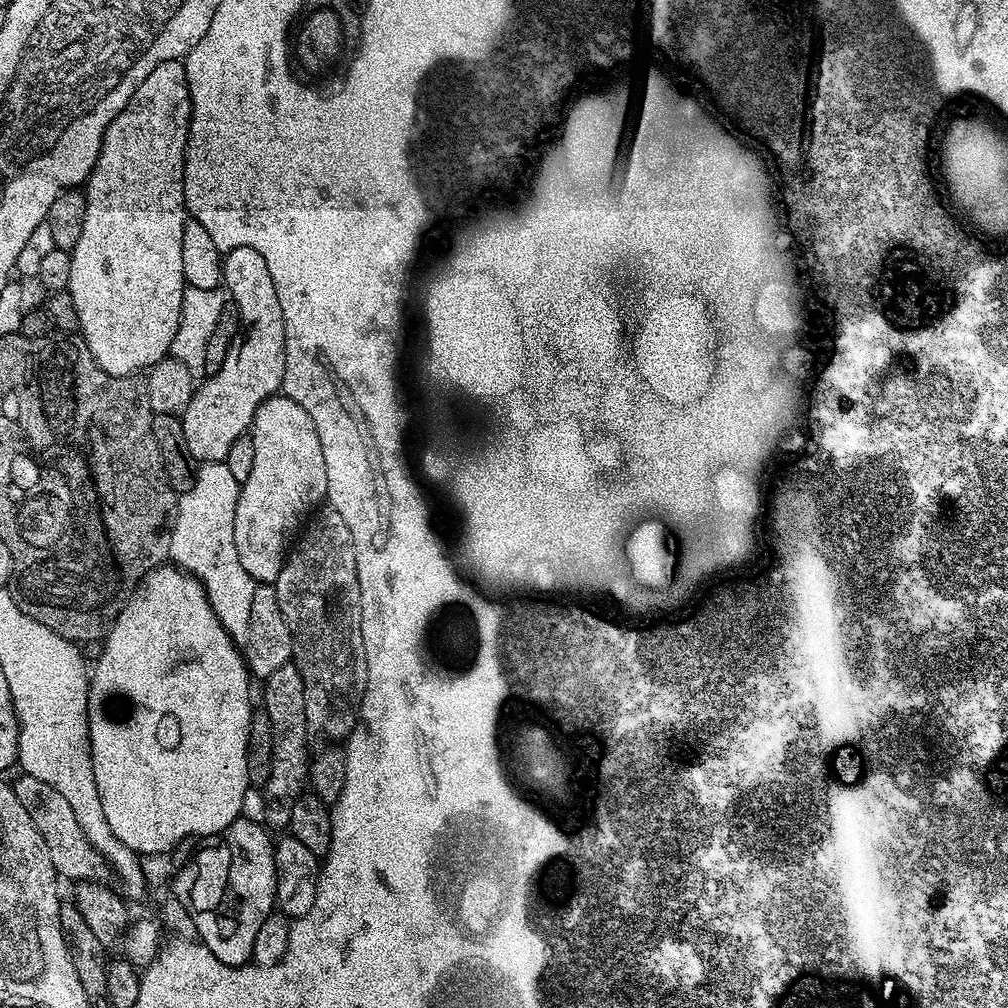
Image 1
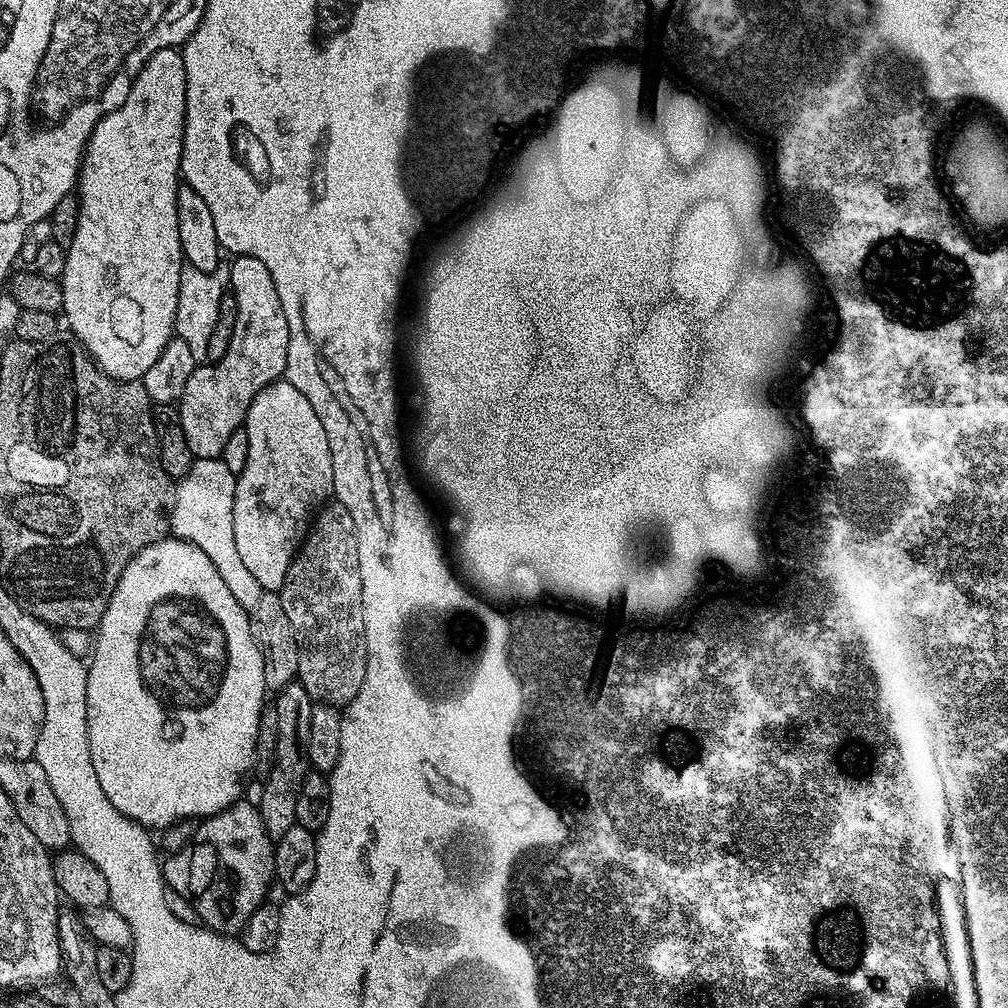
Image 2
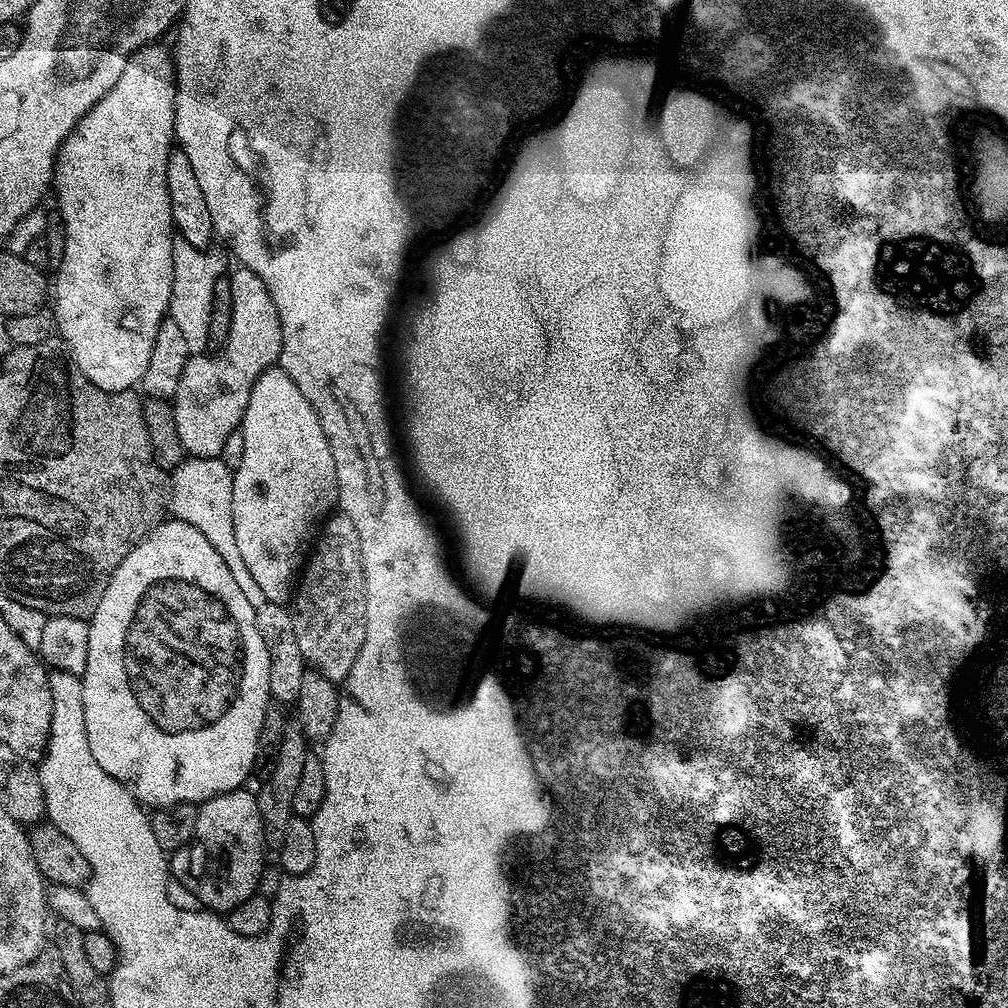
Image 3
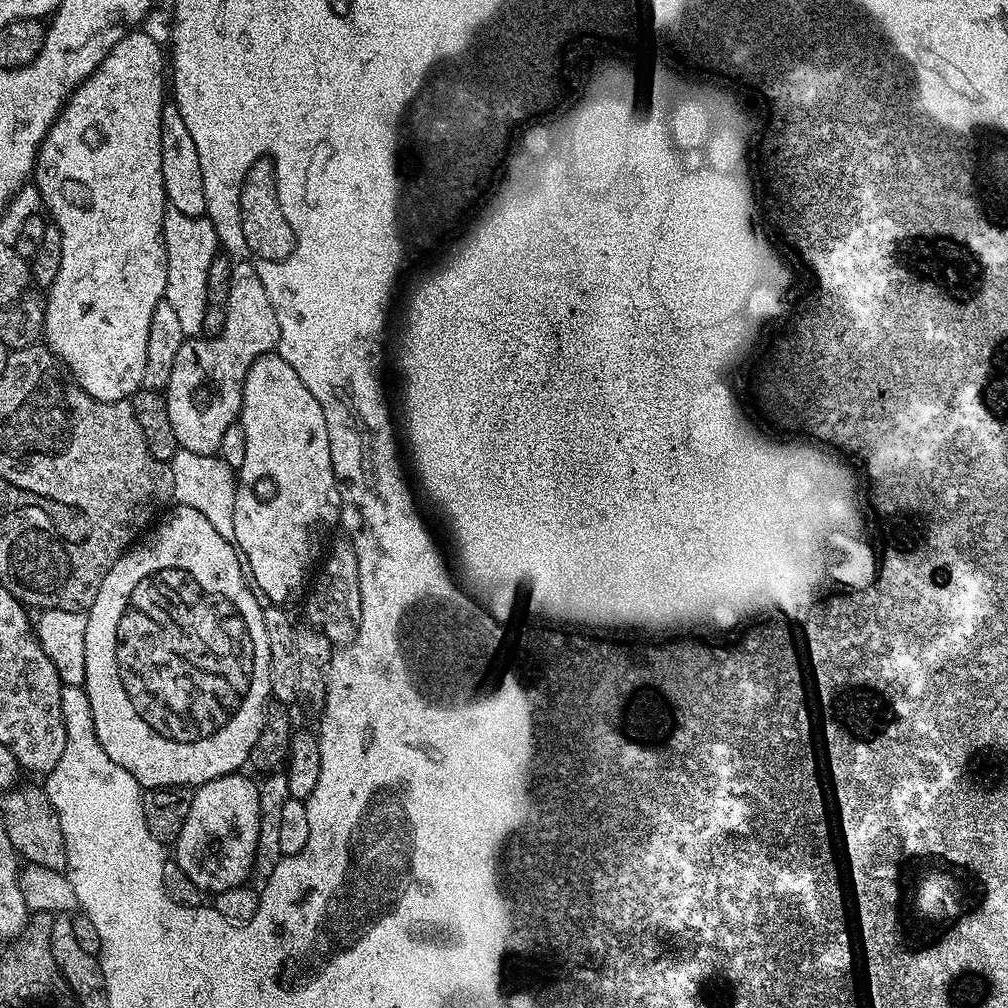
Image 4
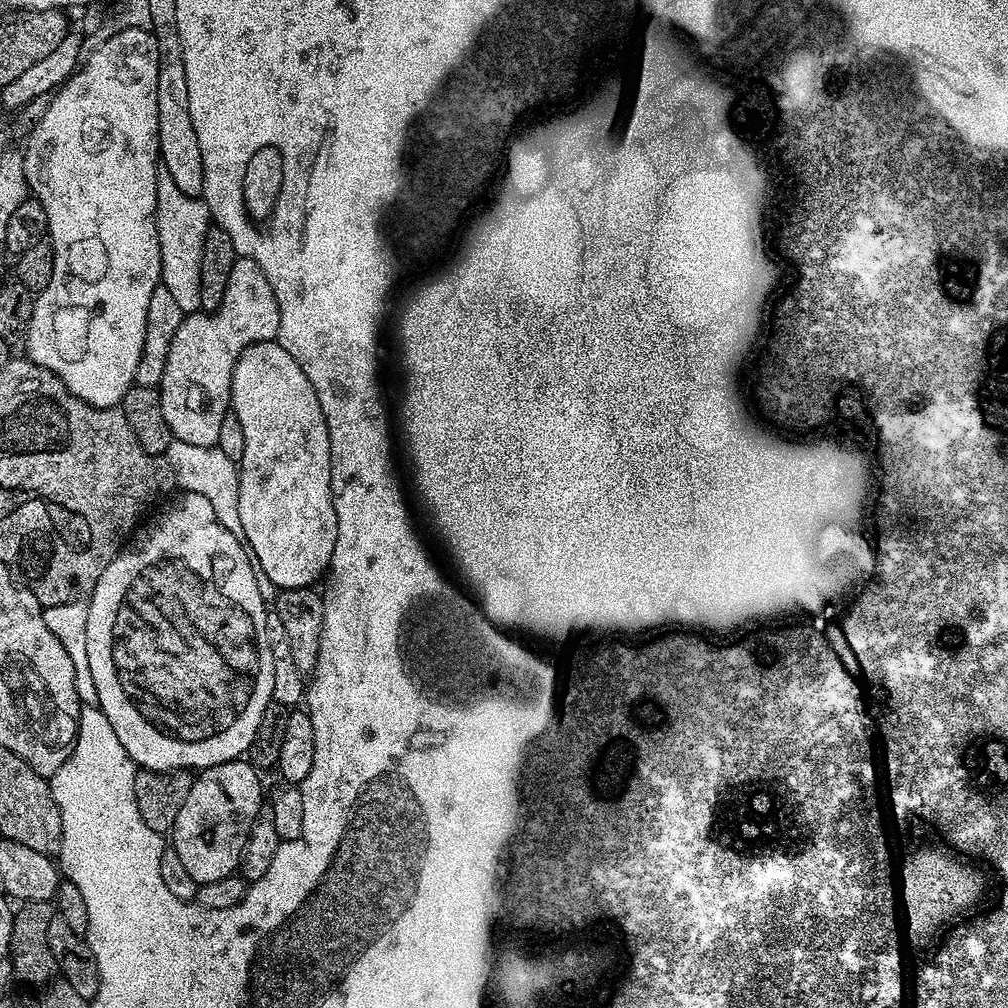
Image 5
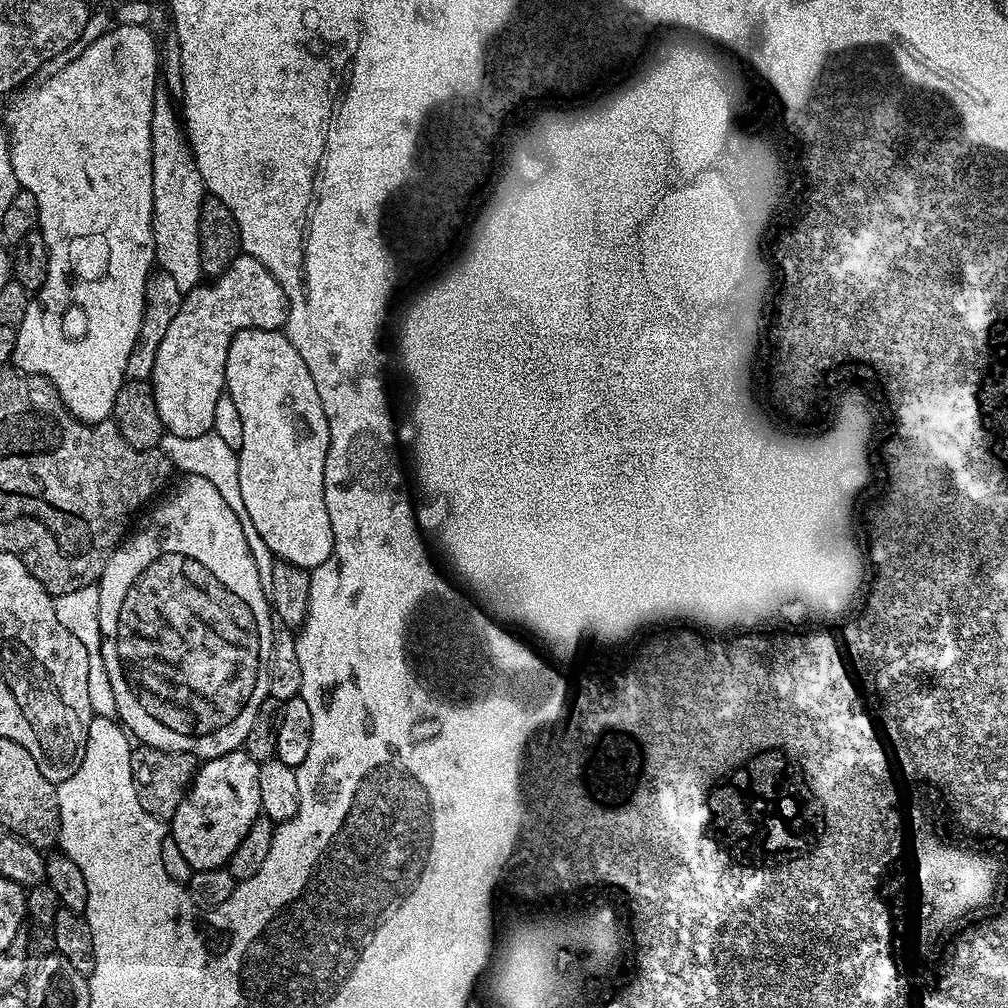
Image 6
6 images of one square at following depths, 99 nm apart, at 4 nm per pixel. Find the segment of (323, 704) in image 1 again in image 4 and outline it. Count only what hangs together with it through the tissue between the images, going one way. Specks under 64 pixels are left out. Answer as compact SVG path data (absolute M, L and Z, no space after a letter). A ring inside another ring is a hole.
M341 538L324 560L320 573L311 581L312 589L304 600L304 616L317 632L328 637L333 645L343 646L356 639L360 626L360 583L358 560L353 545Z

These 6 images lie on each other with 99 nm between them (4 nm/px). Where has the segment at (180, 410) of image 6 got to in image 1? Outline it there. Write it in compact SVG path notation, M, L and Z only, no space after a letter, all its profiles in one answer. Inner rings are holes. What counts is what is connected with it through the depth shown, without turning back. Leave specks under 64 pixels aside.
M238 246L234 250L223 253L222 267L224 269L223 287L226 289L231 303L235 304L236 308L240 311L240 330L236 339L233 340L230 350L226 354L226 362L222 362L220 369L211 373L203 381L205 384L201 388L199 385L193 391L192 397L190 398L190 406L186 406L182 417L182 430L186 434L186 446L190 446L190 454L193 460L205 464L224 461L226 454L230 454L230 446L234 442L234 438L245 435L251 429L252 419L258 410L258 406L262 406L262 402L266 402L271 396L277 395L283 389L284 375L286 374L286 330L284 329L284 319L282 318L282 306L278 302L278 290L274 290L274 278L270 278L270 270L266 266L266 261L262 258L262 254L258 254L258 250L250 250L250 246Z

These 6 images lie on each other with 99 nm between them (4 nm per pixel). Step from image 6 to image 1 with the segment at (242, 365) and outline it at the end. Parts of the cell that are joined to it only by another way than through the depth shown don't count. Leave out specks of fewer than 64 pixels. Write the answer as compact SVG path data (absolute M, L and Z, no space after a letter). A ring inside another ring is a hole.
M283 394L271 396L262 402L262 406L258 406L252 419L250 435L254 442L254 470L250 470L250 478L246 478L246 482L240 485L238 510L234 514L234 546L238 550L238 562L243 575L248 575L256 584L275 585L294 537L314 510L325 503L328 495L326 462L322 458L318 430L314 430L310 414L306 414L298 402Z

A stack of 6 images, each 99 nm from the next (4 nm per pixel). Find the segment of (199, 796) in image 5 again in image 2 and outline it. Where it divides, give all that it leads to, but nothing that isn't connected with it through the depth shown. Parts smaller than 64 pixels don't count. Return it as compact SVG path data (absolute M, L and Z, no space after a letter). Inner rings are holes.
M241 798L235 804L218 814L201 819L196 824L196 833L192 835L191 846L175 853L168 861L163 861L162 871L165 877L188 876L186 895L192 901L199 923L224 936L235 937L246 926L250 914L265 903L268 887L273 887L276 871L276 853L274 841L266 834L266 826L262 822L262 814L255 803L247 804Z

